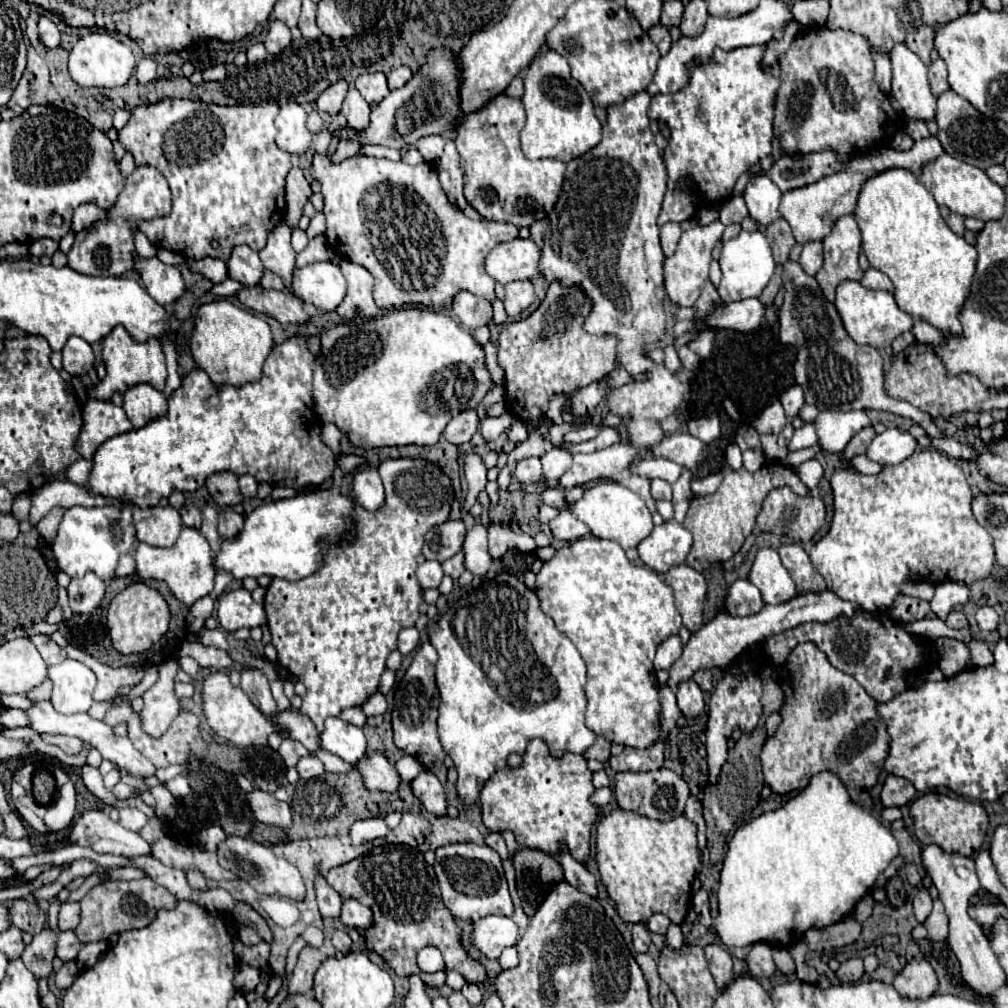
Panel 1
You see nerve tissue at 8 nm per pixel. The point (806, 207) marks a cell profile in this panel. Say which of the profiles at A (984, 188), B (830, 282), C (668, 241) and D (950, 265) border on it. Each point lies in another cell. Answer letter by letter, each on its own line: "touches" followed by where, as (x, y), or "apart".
A: touches (928, 162)
B: touches (833, 224)
C: apart
D: touches (878, 174)

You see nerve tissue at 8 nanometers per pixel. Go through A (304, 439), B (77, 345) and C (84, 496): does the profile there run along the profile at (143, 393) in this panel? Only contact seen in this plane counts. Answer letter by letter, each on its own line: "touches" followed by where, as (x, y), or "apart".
A: touches (154, 418)
B: apart
C: apart

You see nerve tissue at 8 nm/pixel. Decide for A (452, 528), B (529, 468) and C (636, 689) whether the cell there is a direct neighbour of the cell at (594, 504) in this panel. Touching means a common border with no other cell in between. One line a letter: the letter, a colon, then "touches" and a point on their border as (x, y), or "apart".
A: apart
B: apart
C: touches (609, 540)

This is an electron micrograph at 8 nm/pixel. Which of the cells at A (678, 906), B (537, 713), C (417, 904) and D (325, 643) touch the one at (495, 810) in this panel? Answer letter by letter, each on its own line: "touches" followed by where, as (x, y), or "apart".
A: touches (597, 821)
B: touches (548, 748)
C: apart
D: apart

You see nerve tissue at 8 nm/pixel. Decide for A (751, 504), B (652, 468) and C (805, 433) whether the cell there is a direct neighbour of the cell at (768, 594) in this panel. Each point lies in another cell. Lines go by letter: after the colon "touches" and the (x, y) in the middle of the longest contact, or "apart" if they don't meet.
A: apart
B: apart
C: apart

